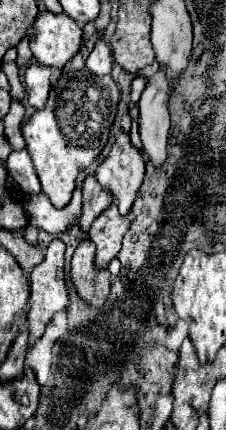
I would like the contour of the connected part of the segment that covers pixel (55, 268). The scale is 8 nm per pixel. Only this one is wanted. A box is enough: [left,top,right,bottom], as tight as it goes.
[28,241,68,347]

